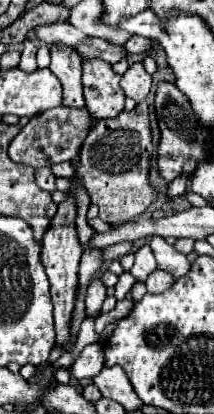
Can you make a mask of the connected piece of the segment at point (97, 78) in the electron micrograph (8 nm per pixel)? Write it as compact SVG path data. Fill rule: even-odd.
M101 58L83 60L83 94L89 112L95 118L115 118L125 104L125 94L119 86L121 76Z

